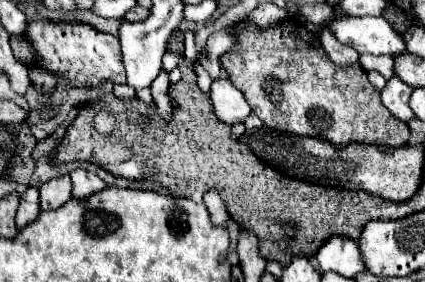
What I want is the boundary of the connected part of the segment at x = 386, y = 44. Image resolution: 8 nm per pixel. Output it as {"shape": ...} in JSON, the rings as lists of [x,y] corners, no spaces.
{"shape":[[[347,16],[347,18],[335,20],[329,28],[339,42],[355,48],[359,54],[399,56],[407,52],[403,36],[395,32],[393,26],[381,16],[379,18]]]}

